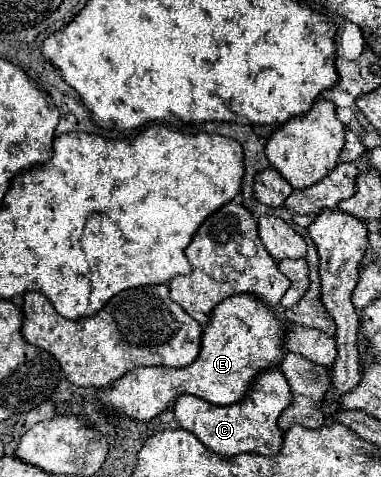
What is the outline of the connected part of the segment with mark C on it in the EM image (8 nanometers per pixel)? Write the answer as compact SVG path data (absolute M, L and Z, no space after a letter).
M274 370L274 374L258 376L252 384L252 390L248 392L248 398L232 406L214 406L198 396L182 394L174 402L174 416L184 430L196 434L200 442L204 442L220 456L230 458L242 452L274 456L280 452L284 442L282 430L278 428L278 418L292 404L292 400L294 396L284 374L280 370Z

